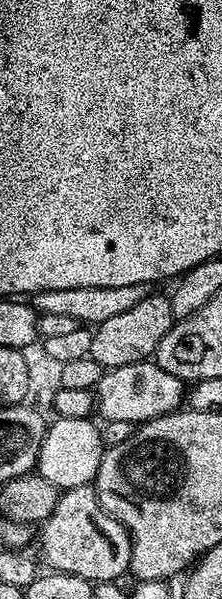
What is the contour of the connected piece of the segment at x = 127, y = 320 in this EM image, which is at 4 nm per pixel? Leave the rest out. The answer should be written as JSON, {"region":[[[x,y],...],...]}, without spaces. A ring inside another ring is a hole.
{"region":[[[148,294],[145,298],[141,298],[141,302],[137,302],[137,306],[132,306],[129,310],[94,325],[90,357],[104,370],[117,366],[129,366],[133,362],[142,360],[151,360],[161,338],[169,334],[171,325],[175,321],[170,299],[166,295]]]}

